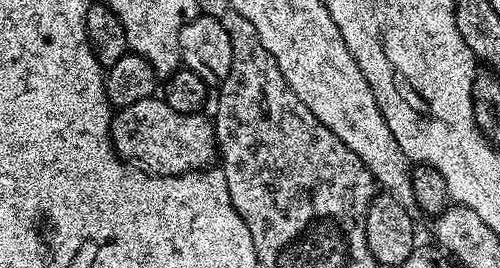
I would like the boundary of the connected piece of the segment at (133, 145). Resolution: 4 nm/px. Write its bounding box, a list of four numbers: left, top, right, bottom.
[112,96,218,176]

